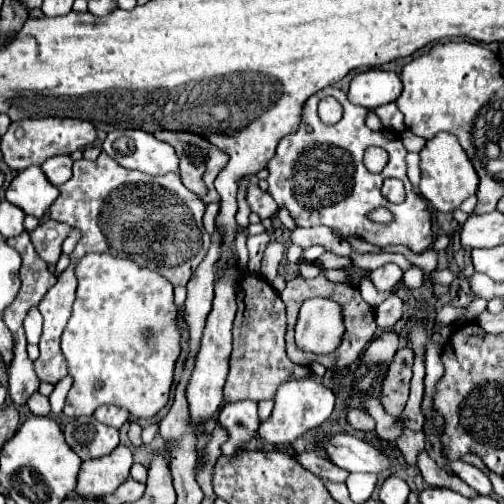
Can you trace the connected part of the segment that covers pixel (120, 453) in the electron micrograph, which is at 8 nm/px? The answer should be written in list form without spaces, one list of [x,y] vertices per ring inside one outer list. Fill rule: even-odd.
[[[127,446],[115,448],[115,452],[81,464],[75,492],[85,498],[113,494],[127,478],[133,464],[131,450]]]

